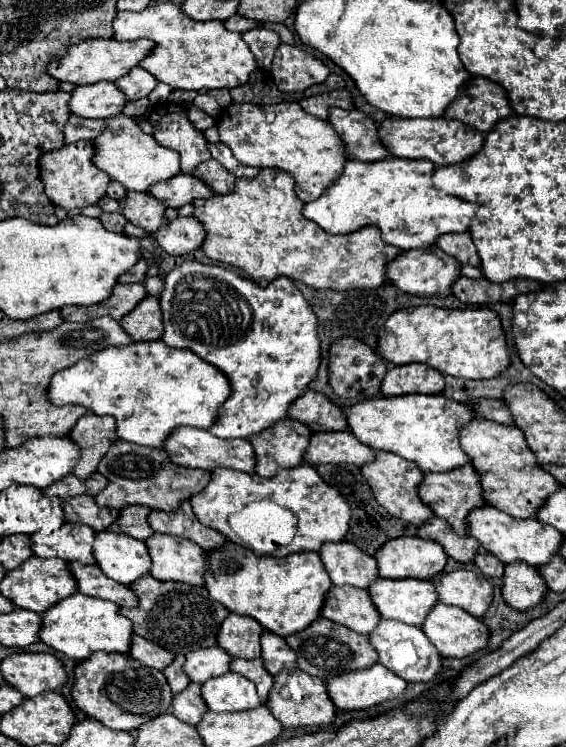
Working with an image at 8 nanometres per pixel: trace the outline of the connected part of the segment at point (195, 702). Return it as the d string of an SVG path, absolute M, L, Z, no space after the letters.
M191 682L183 692L173 696L171 708L173 708L173 714L179 720L183 720L187 724L193 724L193 726L197 726L201 722L203 714L209 710L207 704L203 702L201 686L195 684L195 682Z

